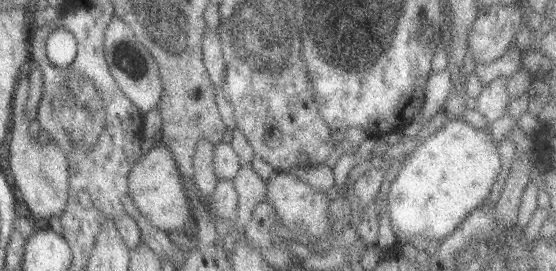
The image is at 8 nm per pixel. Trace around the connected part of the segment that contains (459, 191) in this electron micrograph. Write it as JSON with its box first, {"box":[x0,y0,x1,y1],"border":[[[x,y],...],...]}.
{"box":[386,119,501,242],"border":[[[447,119],[440,128],[428,128],[424,138],[421,138],[415,148],[404,156],[386,195],[387,219],[397,242],[407,241],[410,237],[443,239],[465,216],[468,216],[470,211],[482,204],[501,169],[497,145],[491,142],[494,128],[493,125],[488,126],[488,129],[483,131],[463,120]]]}

